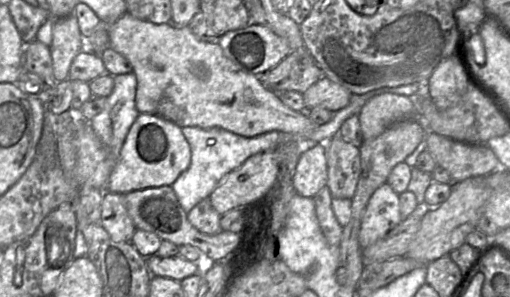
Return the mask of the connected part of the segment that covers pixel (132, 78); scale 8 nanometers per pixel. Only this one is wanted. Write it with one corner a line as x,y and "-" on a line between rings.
134,72
113,76
114,88
104,109
89,124
105,148
118,158
129,129
140,114
136,109
137,79

